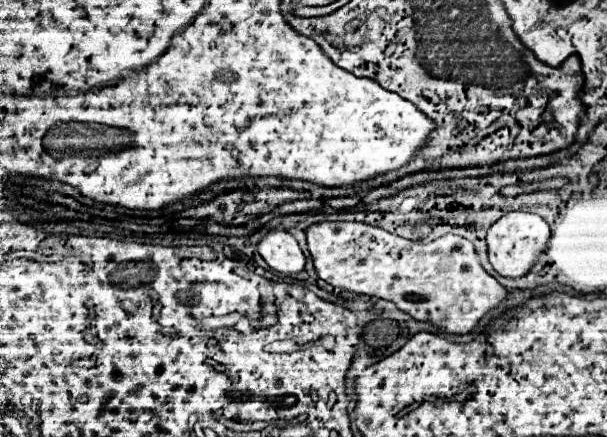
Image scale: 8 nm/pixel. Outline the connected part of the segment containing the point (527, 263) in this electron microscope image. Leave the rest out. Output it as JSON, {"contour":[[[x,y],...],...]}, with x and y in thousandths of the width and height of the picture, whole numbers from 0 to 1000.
{"contour":[[[843,481],[830,490],[824,503],[817,503],[801,535],[807,604],[824,632],[860,636],[876,613],[876,604],[883,604],[886,590],[896,581],[903,549],[906,549],[906,517],[896,508],[896,499],[876,485]]]}

